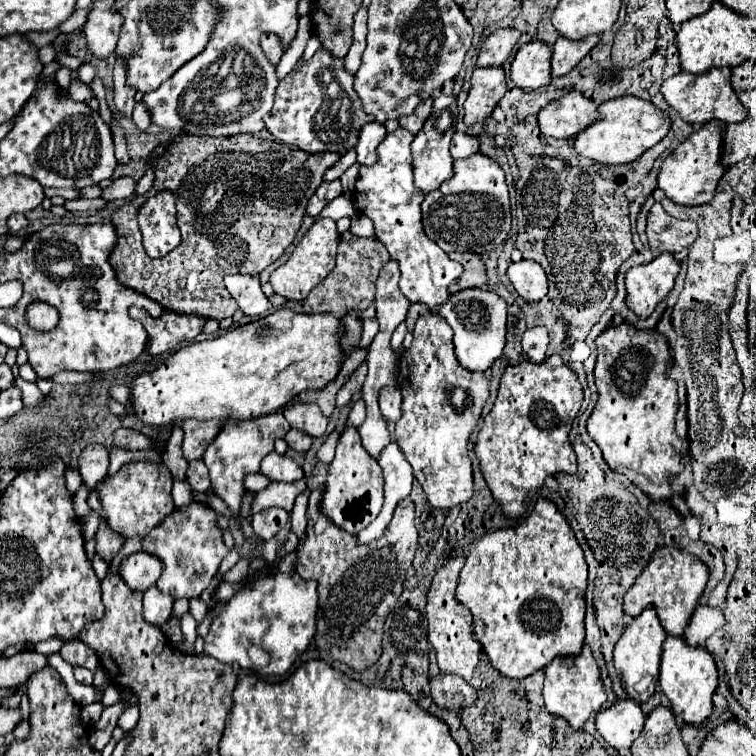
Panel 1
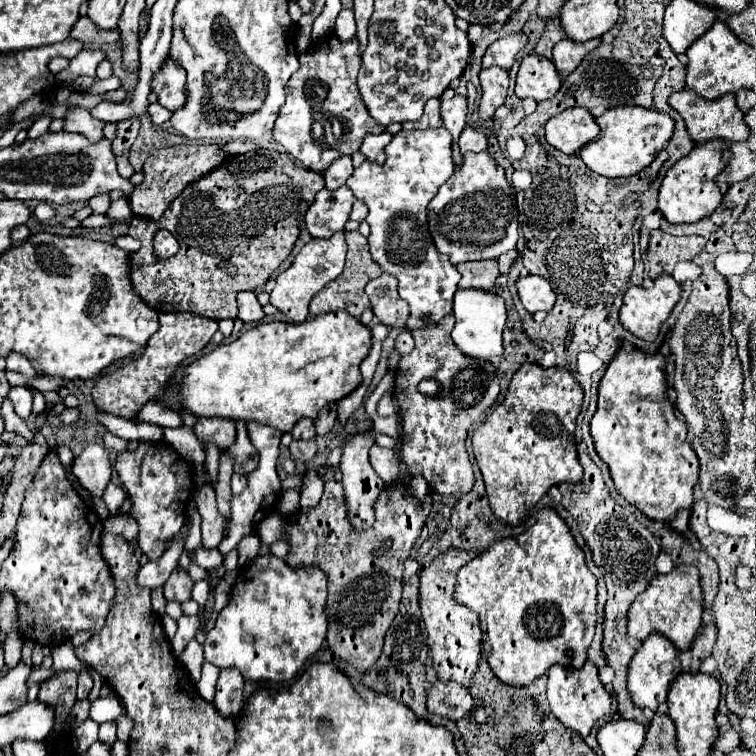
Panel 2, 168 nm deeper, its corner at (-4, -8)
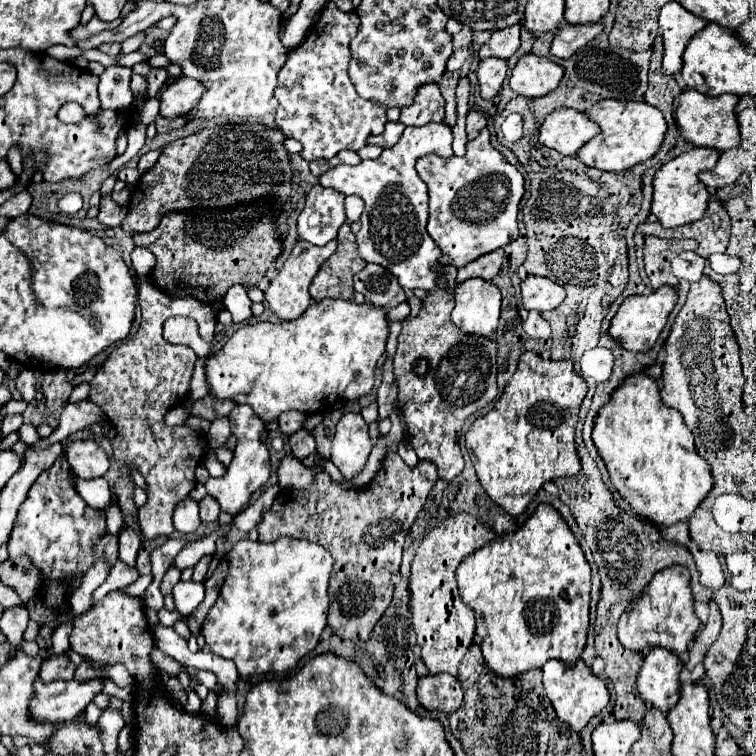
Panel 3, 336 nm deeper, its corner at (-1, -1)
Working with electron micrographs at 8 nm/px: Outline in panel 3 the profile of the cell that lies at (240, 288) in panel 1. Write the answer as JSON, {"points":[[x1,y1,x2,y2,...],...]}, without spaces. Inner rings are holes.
{"points":[[232,286,232,288,228,288,222,304,224,304,224,308,230,310,234,322,244,322,244,320,248,320,252,316,252,310,250,310,252,300,248,298,244,286]]}

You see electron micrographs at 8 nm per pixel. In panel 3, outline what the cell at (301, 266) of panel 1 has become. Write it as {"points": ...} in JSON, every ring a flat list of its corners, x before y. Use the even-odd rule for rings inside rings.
{"points":[[298,240,292,254,288,256,288,260,284,262,284,266,280,268,278,276,270,282,268,290,266,290,266,300,272,308,272,312,280,318,280,320,296,320,302,316,302,312,308,310,308,306,312,304,312,298,308,294,308,288,312,284,312,278,316,276,318,268,332,256,332,252,336,250,336,240,328,242,326,246,312,246,304,240]]}

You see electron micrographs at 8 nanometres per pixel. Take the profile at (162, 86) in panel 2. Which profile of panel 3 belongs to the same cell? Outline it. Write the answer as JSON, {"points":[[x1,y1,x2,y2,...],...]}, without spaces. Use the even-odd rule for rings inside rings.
{"points":[[182,78,176,80,162,92,160,116,168,120,186,116,192,108,198,106,204,92,206,88,198,80,182,80]]}

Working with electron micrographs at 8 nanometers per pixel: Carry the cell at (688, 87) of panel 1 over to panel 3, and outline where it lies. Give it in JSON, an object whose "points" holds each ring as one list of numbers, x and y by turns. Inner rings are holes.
{"points":[[686,88,686,92,682,92,674,100,674,118,682,138,696,148,714,148,718,152,736,148,740,144,740,130,734,114,738,100,740,100,738,96,730,96,730,94,704,96,692,88]]}

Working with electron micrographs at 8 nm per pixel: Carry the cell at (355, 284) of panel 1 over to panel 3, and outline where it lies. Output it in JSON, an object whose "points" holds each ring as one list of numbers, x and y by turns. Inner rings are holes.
{"points":[[342,224,338,230,338,248,316,272,310,286,310,296,316,302,324,298,352,300,352,278,364,266,366,262,358,254,356,236,348,224]]}

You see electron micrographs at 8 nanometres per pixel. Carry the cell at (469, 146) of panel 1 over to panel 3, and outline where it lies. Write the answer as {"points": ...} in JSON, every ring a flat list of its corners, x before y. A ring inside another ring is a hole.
{"points":[[470,110,468,112,468,120,466,120,466,132,468,132,468,138,476,138,480,134,480,130,486,126,486,116,478,110]]}

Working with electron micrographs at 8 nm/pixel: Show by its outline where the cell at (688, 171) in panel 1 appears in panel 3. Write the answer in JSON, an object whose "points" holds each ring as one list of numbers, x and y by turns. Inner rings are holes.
{"points":[[692,148,674,160,666,162,656,174,654,174,654,192,652,192,652,214,658,218,658,222,664,228,678,228,690,222,700,220,708,208,708,190,698,180,698,172,712,170,718,162,720,152,712,148]]}

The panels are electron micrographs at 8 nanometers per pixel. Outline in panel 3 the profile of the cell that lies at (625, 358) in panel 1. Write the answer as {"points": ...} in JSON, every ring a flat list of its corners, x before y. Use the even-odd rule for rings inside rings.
{"points":[[646,374,630,376,610,398,610,402,600,410,596,416,596,426,592,432,592,440,598,448,600,458,604,460,610,480,620,496,630,502,630,506,640,514,646,516,650,522,658,526,670,526,676,522,686,522,706,494,712,490,712,472,706,460,694,448,694,436,682,422,682,416,664,406,660,397,660,390,656,382]]}

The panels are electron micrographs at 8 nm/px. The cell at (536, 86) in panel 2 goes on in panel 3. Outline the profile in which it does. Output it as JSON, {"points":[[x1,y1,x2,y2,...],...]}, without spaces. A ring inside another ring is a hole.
{"points":[[526,54,514,66,510,76,510,88,526,98,540,98,552,92,562,80,564,68,554,64,550,58]]}

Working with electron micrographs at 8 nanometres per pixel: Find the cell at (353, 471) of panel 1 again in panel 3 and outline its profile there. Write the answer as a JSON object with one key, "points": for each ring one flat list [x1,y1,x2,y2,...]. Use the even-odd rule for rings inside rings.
{"points":[[344,414,336,424,332,436,332,456,330,460,340,468,344,478,354,478,362,472,368,454,372,450,372,440,368,434,368,424,360,414]]}

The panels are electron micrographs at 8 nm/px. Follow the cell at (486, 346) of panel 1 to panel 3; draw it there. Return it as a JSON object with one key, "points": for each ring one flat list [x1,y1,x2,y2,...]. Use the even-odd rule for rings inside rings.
{"points":[[470,278,456,286,454,296,456,296,456,306,452,310,452,322,458,328,462,328,464,332,492,338,492,334,498,326,498,316,500,316,500,290,492,282,486,282,480,278]]}

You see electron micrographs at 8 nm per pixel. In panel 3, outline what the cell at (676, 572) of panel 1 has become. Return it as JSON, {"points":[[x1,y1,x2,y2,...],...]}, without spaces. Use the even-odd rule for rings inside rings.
{"points":[[672,566,672,568,660,570,652,578,652,584,648,584,642,596,632,604,632,610,624,612,624,616,618,622,618,640,620,644,624,644,624,648,632,652,642,654,648,648,660,646,680,656,686,652,688,642,694,638,698,626,700,626,700,620,694,612,688,570,684,566]]}

